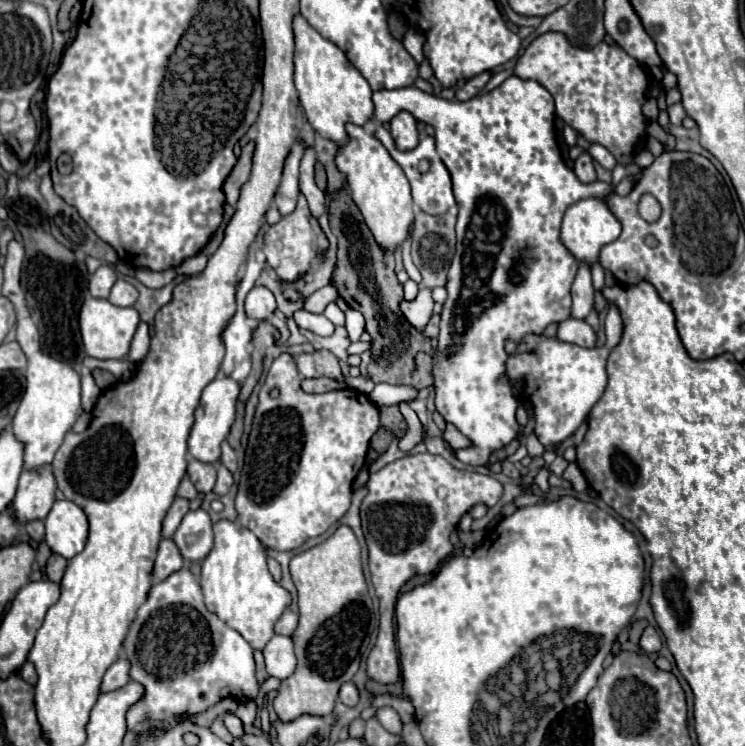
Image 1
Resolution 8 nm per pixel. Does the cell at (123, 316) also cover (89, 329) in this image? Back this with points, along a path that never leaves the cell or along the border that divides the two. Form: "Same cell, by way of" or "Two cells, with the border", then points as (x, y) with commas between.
Same cell, by way of (102, 317)

